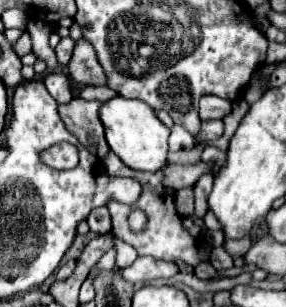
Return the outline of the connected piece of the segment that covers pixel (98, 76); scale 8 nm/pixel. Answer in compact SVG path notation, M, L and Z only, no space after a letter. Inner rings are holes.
M83 38L75 44L75 50L69 62L69 74L77 86L105 86L107 84L105 70L93 52L93 46Z

